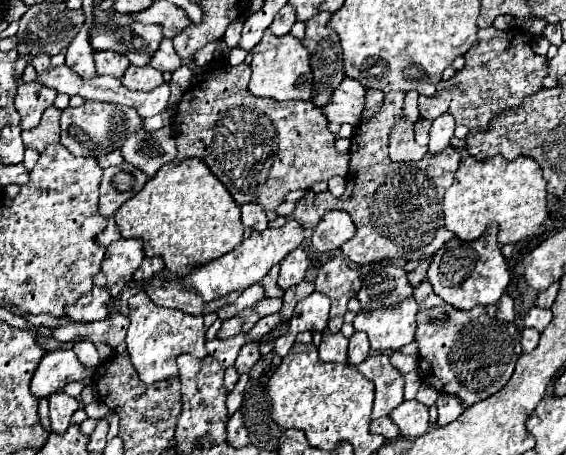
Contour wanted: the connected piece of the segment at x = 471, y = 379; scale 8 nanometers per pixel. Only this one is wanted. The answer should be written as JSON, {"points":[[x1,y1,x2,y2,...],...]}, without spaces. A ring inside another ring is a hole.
{"points":[[426,280,414,286,414,298,420,306,416,342,420,348,418,364,422,380,438,392,460,396,466,406,502,390,522,354,520,332,516,336,516,326,512,322,500,324,488,314,484,320,486,310,482,306,476,306,468,312,456,310,438,298]]}

